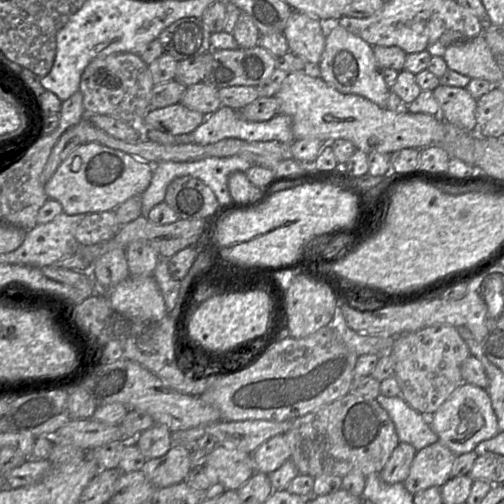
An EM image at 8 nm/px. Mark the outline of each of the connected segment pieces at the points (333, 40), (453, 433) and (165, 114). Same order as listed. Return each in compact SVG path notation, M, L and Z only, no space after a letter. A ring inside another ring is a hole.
M336 23L327 27L325 47L319 64L310 69L341 93L360 95L382 108L387 107L391 89L384 80L383 69L374 56L373 47Z
M462 382L430 417L439 441L455 455L474 451L476 446L500 432L497 416L485 388Z
M177 103L164 108L150 109L143 122L145 126L179 136L192 133L204 120L205 116L202 113Z

